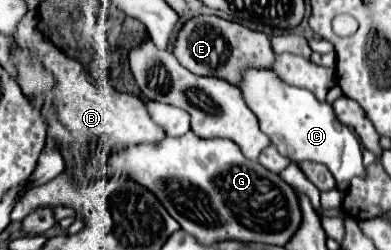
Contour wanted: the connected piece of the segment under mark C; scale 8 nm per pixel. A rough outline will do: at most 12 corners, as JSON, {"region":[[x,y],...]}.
{"region":[[273,69],[237,87],[261,131],[335,181],[365,175],[357,135]]}

